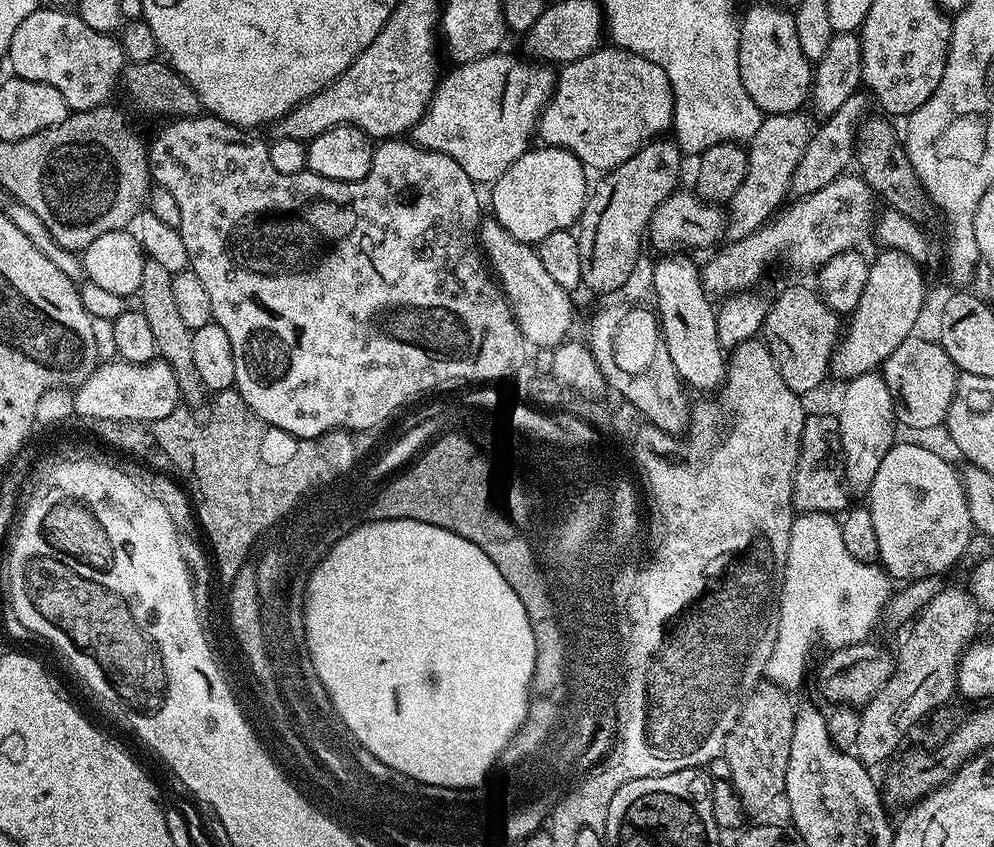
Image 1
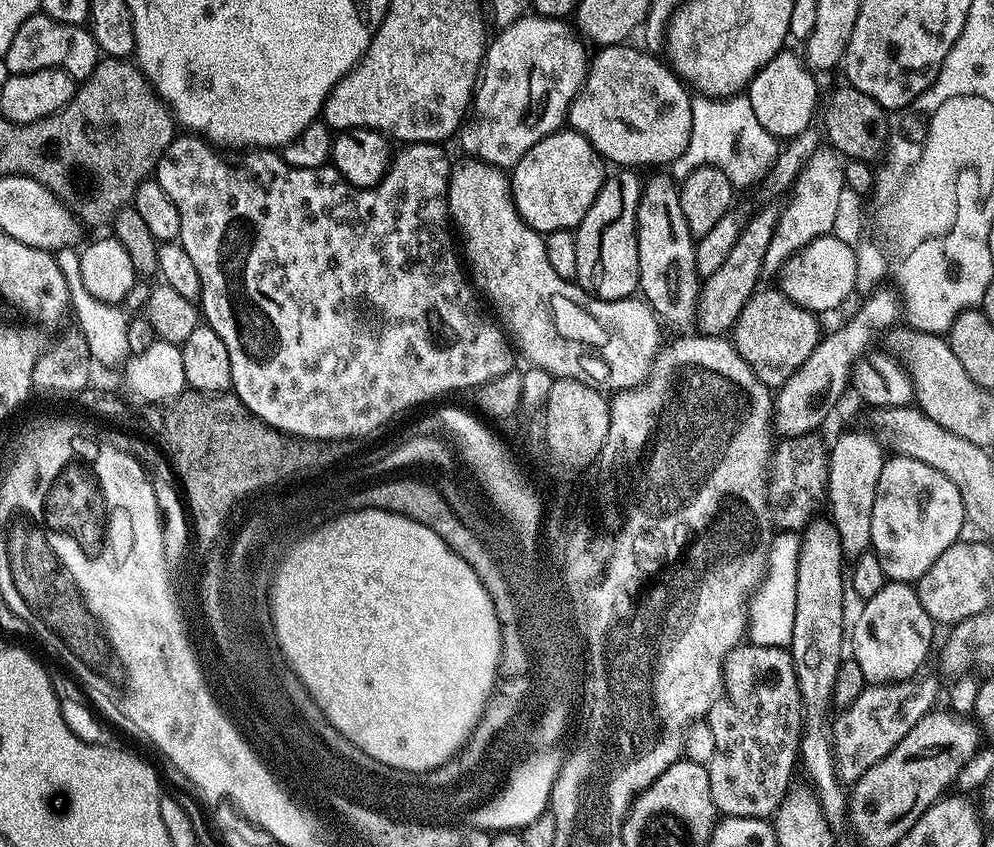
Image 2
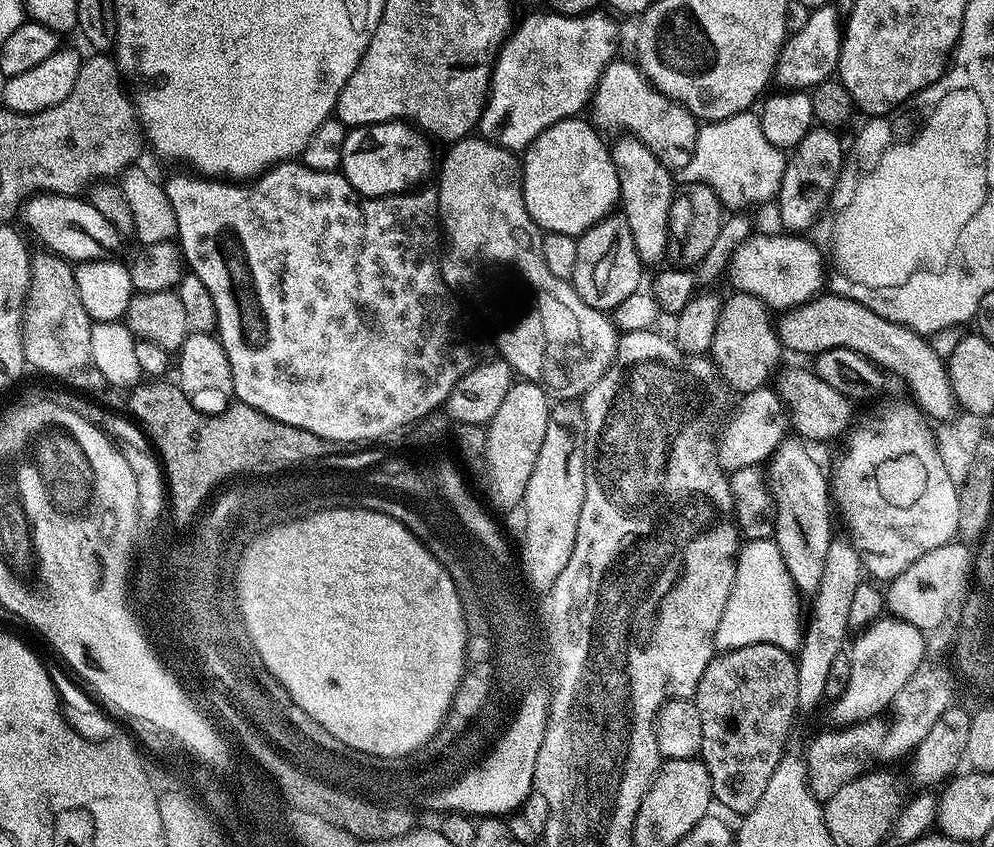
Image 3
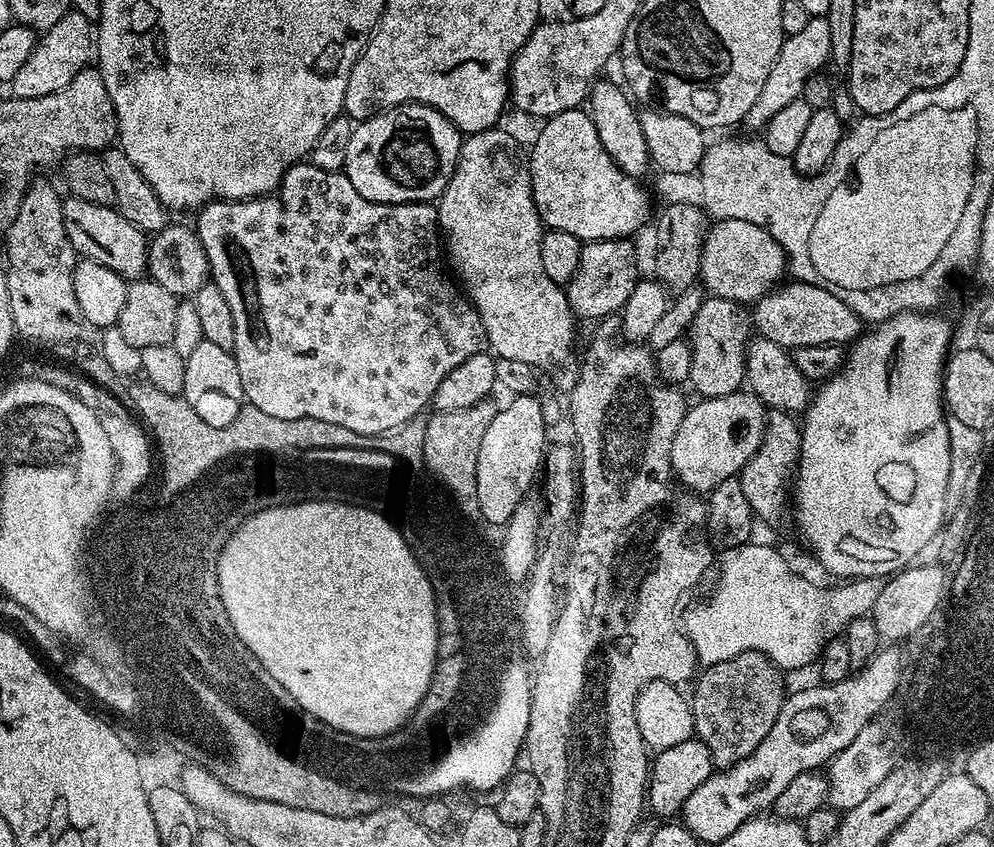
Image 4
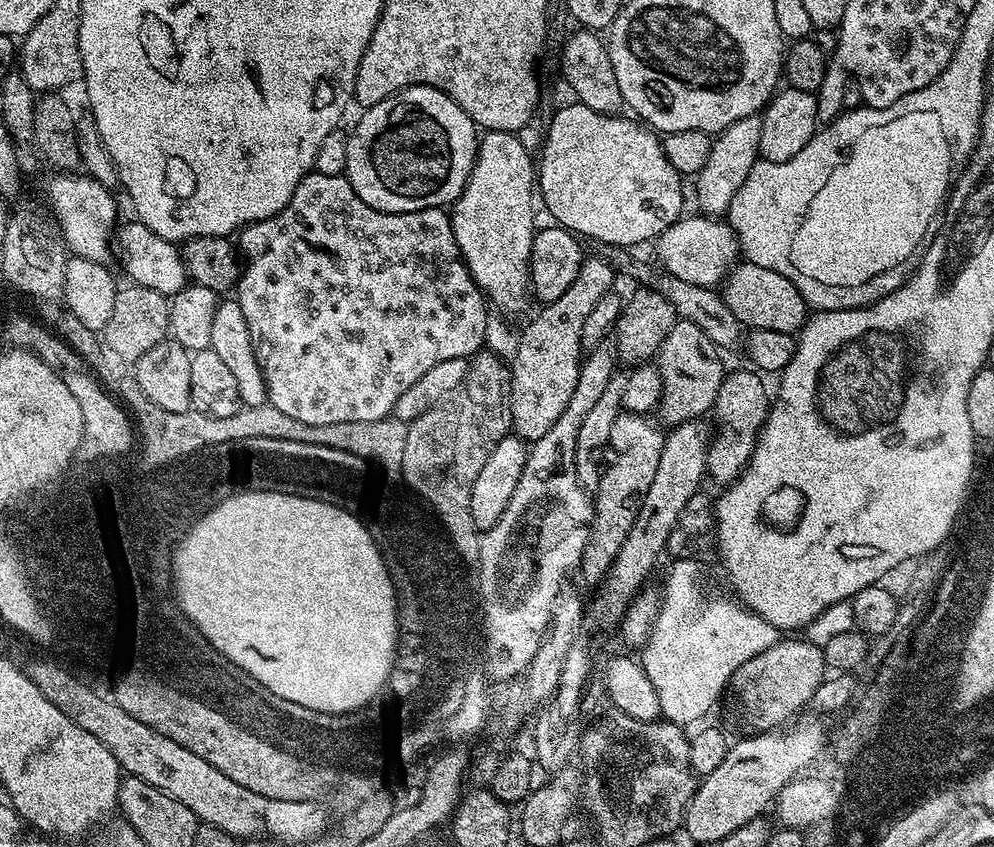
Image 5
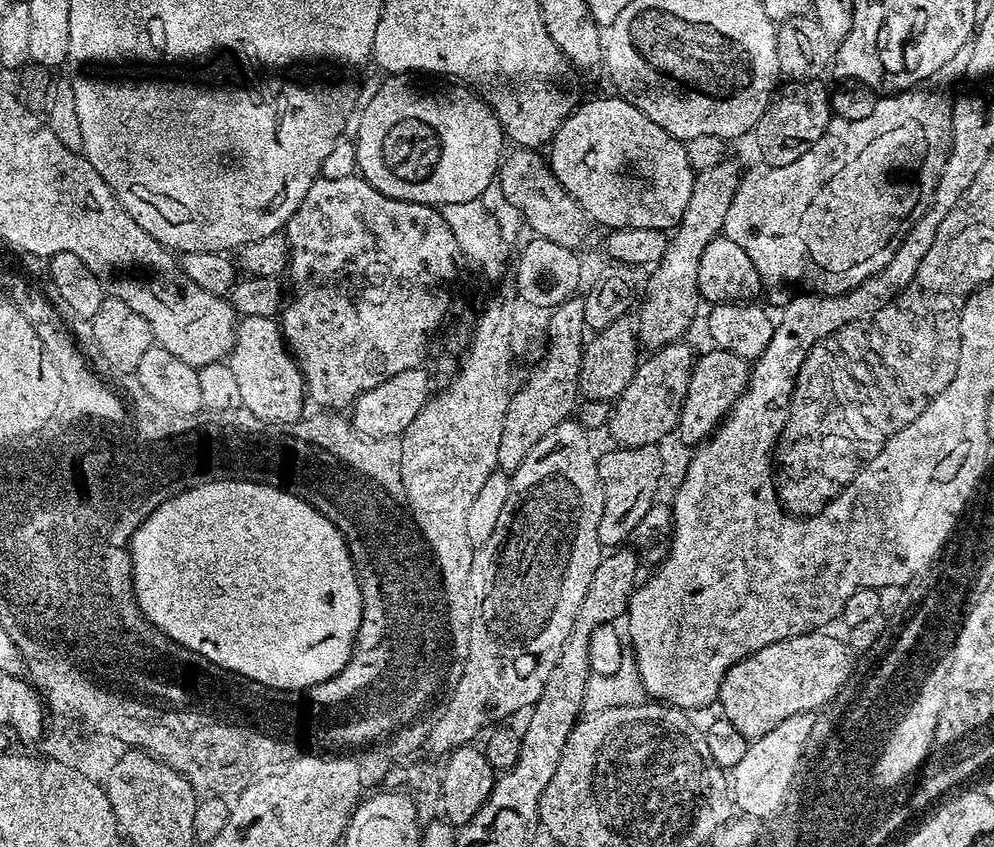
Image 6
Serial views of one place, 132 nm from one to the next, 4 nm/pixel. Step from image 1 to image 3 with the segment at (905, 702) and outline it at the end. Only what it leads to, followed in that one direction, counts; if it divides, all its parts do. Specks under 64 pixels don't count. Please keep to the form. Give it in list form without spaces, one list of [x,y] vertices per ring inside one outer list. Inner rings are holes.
[[[879,715],[872,716],[853,724],[835,726],[836,728],[830,729],[829,732],[820,732],[811,744],[809,742],[806,748],[808,784],[811,785],[817,800],[828,800],[838,790],[842,790],[846,782],[854,782],[854,778],[863,776],[873,767],[872,759],[879,752],[885,751],[889,725],[887,719],[884,720]]]

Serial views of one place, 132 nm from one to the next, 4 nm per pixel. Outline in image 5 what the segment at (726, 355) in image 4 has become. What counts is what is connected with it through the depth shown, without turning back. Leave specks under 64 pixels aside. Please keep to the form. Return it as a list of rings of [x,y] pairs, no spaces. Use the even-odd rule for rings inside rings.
[[[677,319],[676,325],[666,334],[654,364],[660,371],[661,398],[658,413],[668,426],[687,420],[707,417],[716,407],[718,390],[726,375],[726,367],[720,361],[721,349],[694,322]]]

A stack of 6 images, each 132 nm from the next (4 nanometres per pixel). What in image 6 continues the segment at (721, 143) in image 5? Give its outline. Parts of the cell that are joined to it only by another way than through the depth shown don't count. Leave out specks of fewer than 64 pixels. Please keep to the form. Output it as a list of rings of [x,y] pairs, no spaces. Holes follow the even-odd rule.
[[[732,158],[718,162],[718,166],[710,170],[696,173],[694,190],[690,190],[690,202],[686,202],[686,214],[682,214],[676,223],[660,259],[649,271],[653,272],[648,276],[648,289],[644,292],[644,301],[641,304],[639,301],[634,316],[636,339],[641,349],[655,350],[666,344],[677,343],[683,337],[680,335],[691,326],[696,307],[702,304],[698,290],[697,261],[705,245],[723,233],[726,213],[740,185],[741,175],[742,168]]]

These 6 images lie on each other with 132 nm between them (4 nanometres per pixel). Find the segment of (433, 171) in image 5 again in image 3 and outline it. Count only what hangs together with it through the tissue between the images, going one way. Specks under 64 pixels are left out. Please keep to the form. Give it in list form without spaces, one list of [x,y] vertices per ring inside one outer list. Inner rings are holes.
[[[388,120],[385,124],[367,124],[361,128],[353,128],[348,133],[346,142],[342,146],[342,162],[339,171],[354,186],[354,190],[361,196],[394,196],[398,192],[411,189],[419,185],[420,180],[428,171],[433,171],[432,148],[429,137],[417,130],[413,125],[398,120]]]

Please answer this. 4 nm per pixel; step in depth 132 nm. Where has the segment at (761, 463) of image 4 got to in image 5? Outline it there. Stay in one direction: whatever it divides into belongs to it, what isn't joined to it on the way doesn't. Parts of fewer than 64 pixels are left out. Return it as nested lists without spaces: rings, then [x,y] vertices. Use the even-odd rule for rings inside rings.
[[[729,371],[718,390],[714,417],[720,423],[720,429],[717,432],[715,429],[714,439],[708,446],[707,475],[711,479],[713,476],[720,486],[735,484],[739,480],[756,448],[756,439],[760,437],[764,423],[768,421],[768,388],[759,380],[761,377],[755,371],[752,372]]]

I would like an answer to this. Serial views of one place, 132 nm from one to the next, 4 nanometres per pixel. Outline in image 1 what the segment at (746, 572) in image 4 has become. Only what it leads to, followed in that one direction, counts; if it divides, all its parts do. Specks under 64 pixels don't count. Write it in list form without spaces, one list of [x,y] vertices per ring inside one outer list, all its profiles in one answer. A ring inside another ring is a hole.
[[[833,513],[797,515],[792,521],[790,550],[778,589],[776,641],[764,676],[785,690],[798,687],[816,639],[828,650],[865,643],[893,592],[893,581],[879,563],[867,564],[846,550],[839,519]]]

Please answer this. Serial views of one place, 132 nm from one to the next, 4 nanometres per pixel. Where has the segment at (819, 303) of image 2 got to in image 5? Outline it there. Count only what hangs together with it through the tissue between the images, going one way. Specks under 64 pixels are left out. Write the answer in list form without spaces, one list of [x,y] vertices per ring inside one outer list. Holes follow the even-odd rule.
[[[703,214],[688,215],[681,215],[658,237],[654,244],[656,256],[667,275],[682,278],[682,282],[691,282],[694,286],[715,289],[723,285],[738,263],[741,255],[739,239],[732,225],[723,219]]]

